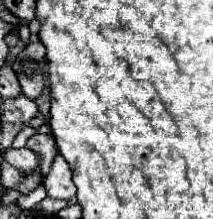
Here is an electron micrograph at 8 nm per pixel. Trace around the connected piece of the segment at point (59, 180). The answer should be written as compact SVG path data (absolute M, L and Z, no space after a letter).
M59 154L53 162L51 174L43 182L47 196L53 200L69 200L75 196L75 184L71 180L71 168L67 166L65 158Z

